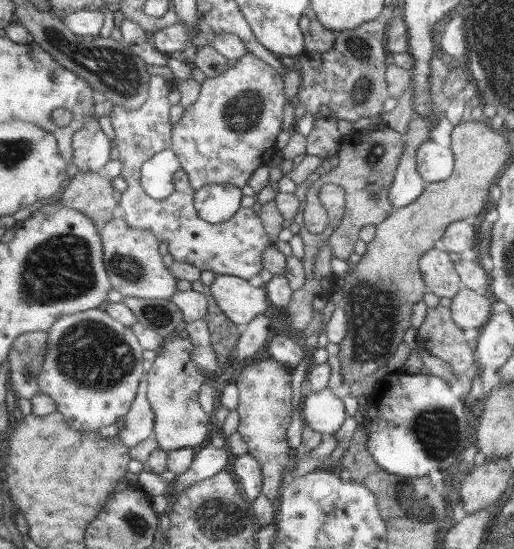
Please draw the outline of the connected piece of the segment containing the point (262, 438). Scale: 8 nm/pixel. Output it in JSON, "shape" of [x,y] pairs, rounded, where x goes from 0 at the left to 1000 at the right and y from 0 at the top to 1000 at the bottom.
{"shape":[[[527,650],[508,659],[484,659],[465,670],[455,685],[465,716],[461,752],[463,789],[482,811],[482,827],[508,849],[510,900],[539,920],[547,902],[545,887],[556,876],[556,863],[570,849],[564,836],[566,812],[560,811],[558,785],[568,765],[568,681],[560,667],[545,665]]]}

